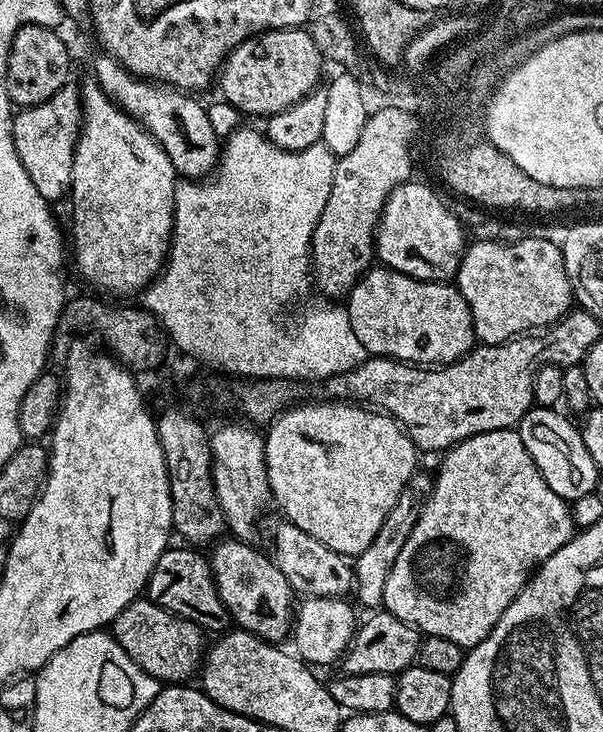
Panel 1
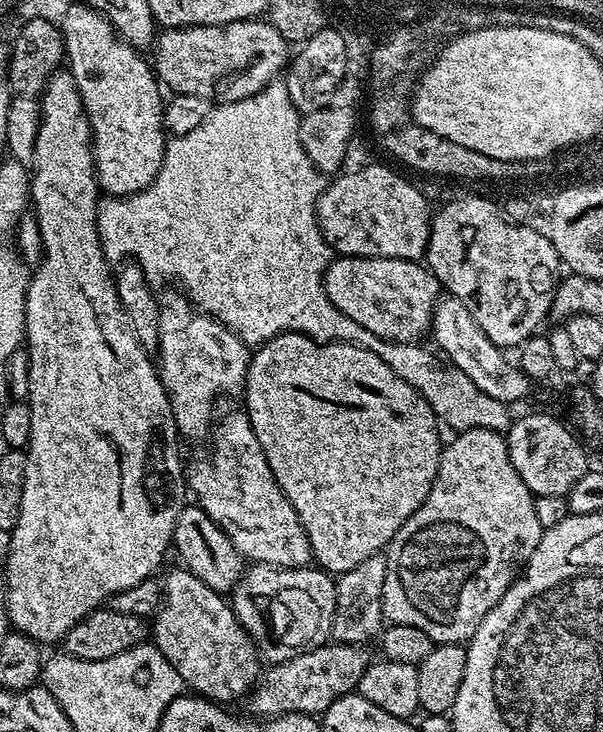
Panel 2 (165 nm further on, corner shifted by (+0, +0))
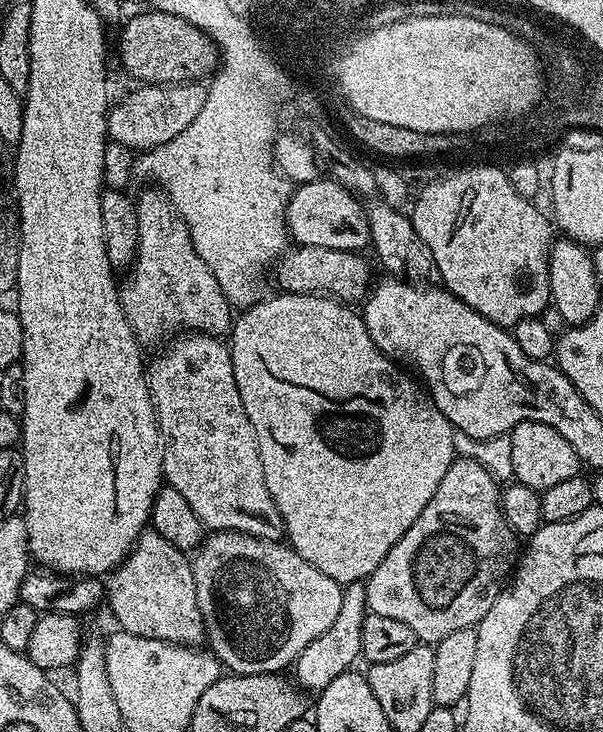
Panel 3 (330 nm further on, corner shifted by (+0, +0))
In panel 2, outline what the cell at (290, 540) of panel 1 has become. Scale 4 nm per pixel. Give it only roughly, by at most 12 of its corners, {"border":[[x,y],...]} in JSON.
{"border":[[247,411],[219,417],[187,491],[245,561],[313,563]]}

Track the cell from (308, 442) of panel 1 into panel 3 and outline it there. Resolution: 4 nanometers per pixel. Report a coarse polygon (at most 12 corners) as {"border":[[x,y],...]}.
{"border":[[281,291],[234,382],[287,543],[367,581],[457,459],[363,315]]}

